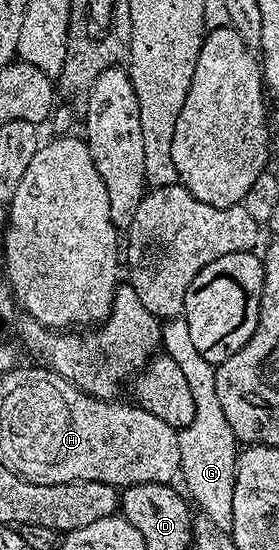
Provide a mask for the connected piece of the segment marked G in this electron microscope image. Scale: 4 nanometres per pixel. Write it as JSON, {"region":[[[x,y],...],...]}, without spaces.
{"region":[[[183,318],[163,321],[162,348],[174,362],[178,362],[178,370],[186,374],[186,382],[193,398],[192,421],[178,432],[183,448],[182,480],[184,476],[184,484],[189,492],[187,495],[194,504],[196,499],[195,507],[208,516],[214,526],[231,529],[238,441],[224,413],[225,401],[220,400],[220,388],[216,385],[217,369],[210,362],[206,362],[206,358],[202,358],[198,350],[194,350],[190,326]]]}

